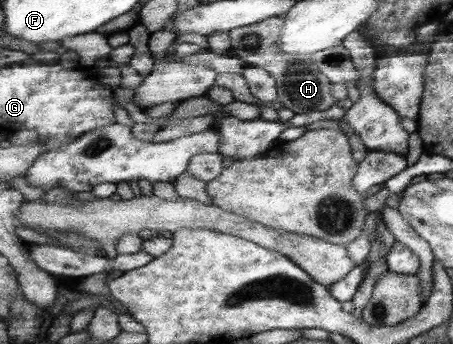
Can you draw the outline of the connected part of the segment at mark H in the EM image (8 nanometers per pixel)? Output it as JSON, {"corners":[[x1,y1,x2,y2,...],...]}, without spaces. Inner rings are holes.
{"corners":[[272,17,256,25,239,27,231,32,236,55,248,64,266,69,279,86,279,103,296,111,296,114,324,112,335,107,339,101,334,97,334,83,316,66,315,56,303,57,283,52,283,33,287,20,285,17]]}

